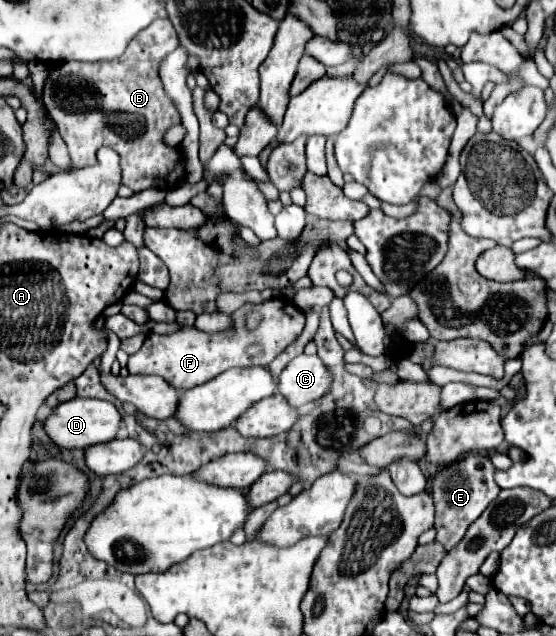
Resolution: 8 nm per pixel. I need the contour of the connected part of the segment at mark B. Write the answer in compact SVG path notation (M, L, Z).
M169 18L155 20L151 26L141 30L129 42L127 50L115 60L99 60L99 62L69 60L49 72L43 86L43 104L69 148L73 168L93 166L97 162L95 150L107 144L121 156L121 182L129 186L133 192L141 192L145 188L157 188L157 186L161 190L169 190L169 188L173 190L185 182L187 172L185 172L183 152L179 148L165 144L165 132L173 124L179 124L179 116L177 116L177 110L173 110L171 100L167 98L159 78L159 66L163 58L169 52L173 52L177 46L179 46L179 40L171 20Z

